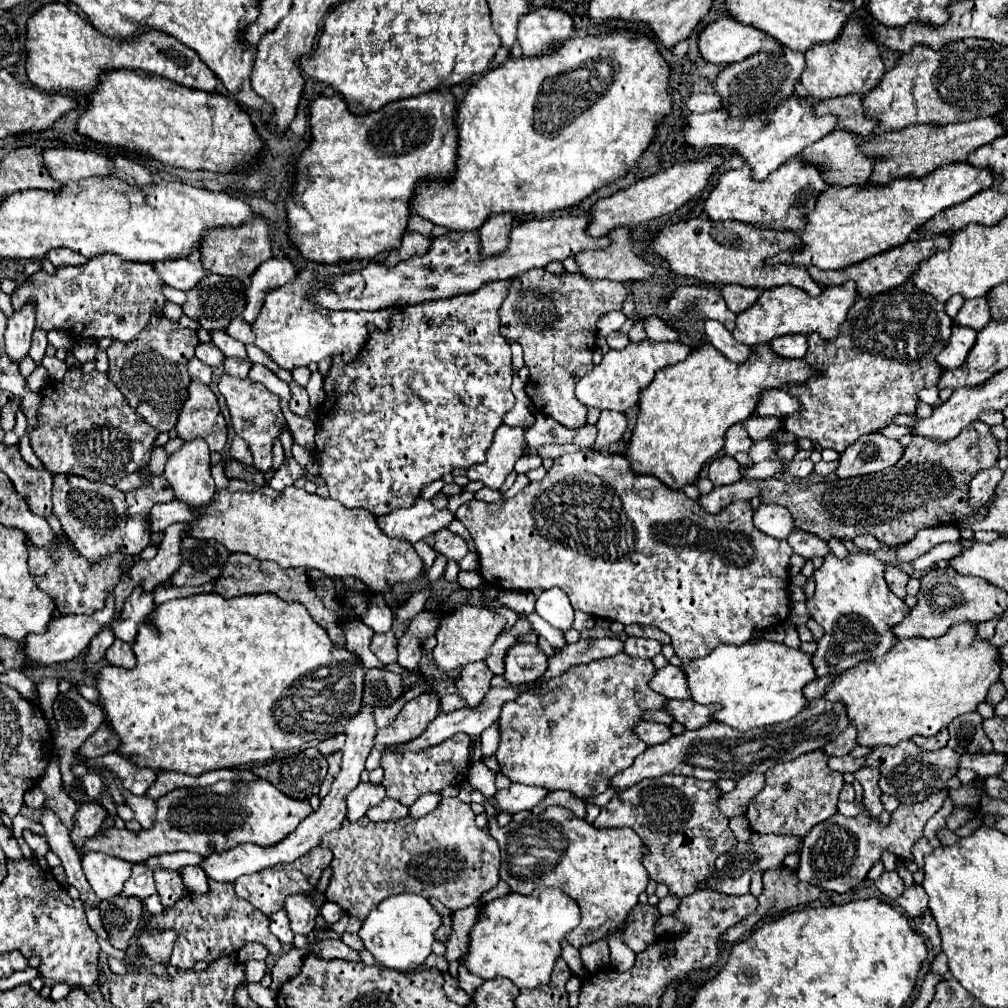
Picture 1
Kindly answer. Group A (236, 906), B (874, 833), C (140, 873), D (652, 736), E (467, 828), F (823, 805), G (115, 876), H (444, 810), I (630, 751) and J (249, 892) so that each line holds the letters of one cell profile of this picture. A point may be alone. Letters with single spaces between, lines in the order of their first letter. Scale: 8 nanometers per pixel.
A
B
C
D
E H
F
G
I
J

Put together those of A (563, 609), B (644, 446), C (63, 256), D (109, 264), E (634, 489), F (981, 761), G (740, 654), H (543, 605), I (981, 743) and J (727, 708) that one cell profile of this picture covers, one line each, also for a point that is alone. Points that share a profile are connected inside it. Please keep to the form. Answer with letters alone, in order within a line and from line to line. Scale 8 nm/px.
A H
B
C
D
E
F
G J
I

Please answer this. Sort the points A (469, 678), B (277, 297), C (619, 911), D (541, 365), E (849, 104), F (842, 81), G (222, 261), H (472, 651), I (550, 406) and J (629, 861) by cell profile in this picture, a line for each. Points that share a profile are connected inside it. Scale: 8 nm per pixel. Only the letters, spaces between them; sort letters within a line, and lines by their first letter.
A
B
C J
D I
E
F
G
H

